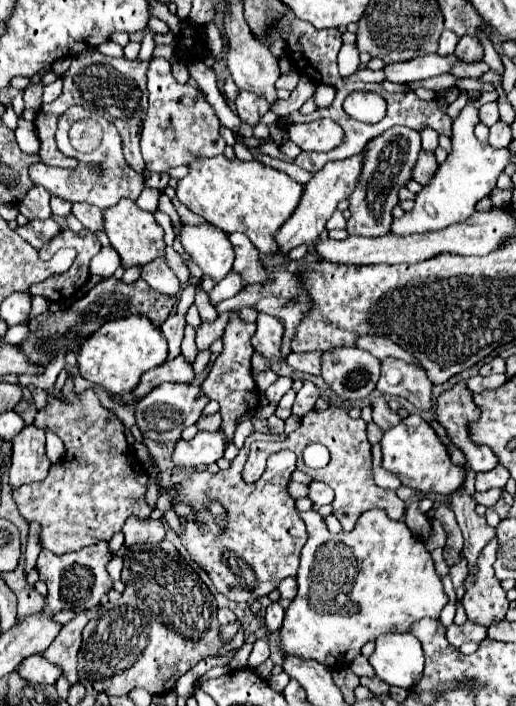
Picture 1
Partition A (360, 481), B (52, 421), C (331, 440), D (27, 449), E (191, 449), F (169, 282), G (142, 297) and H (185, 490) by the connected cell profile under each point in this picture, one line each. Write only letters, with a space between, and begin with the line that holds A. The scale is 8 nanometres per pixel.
A C
B
D
E
F
G
H

